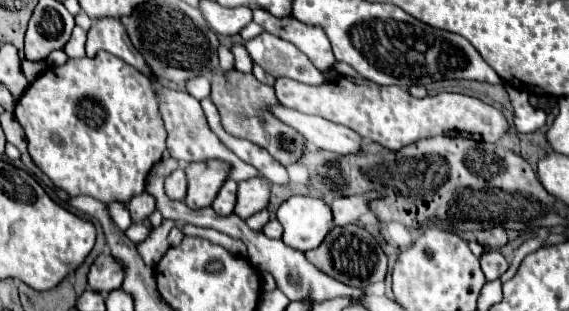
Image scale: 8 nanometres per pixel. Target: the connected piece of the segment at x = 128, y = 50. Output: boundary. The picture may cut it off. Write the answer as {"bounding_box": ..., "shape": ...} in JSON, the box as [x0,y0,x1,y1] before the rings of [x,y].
{"bounding_box":[87,18,161,94],"shape":[[[117,18],[93,20],[93,26],[87,32],[87,56],[95,58],[99,50],[105,50],[105,52],[109,52],[113,56],[119,56],[121,60],[131,64],[135,70],[145,74],[151,80],[155,94],[159,94],[161,84],[157,82],[157,76],[151,72],[145,58],[133,48],[123,24]]]}

